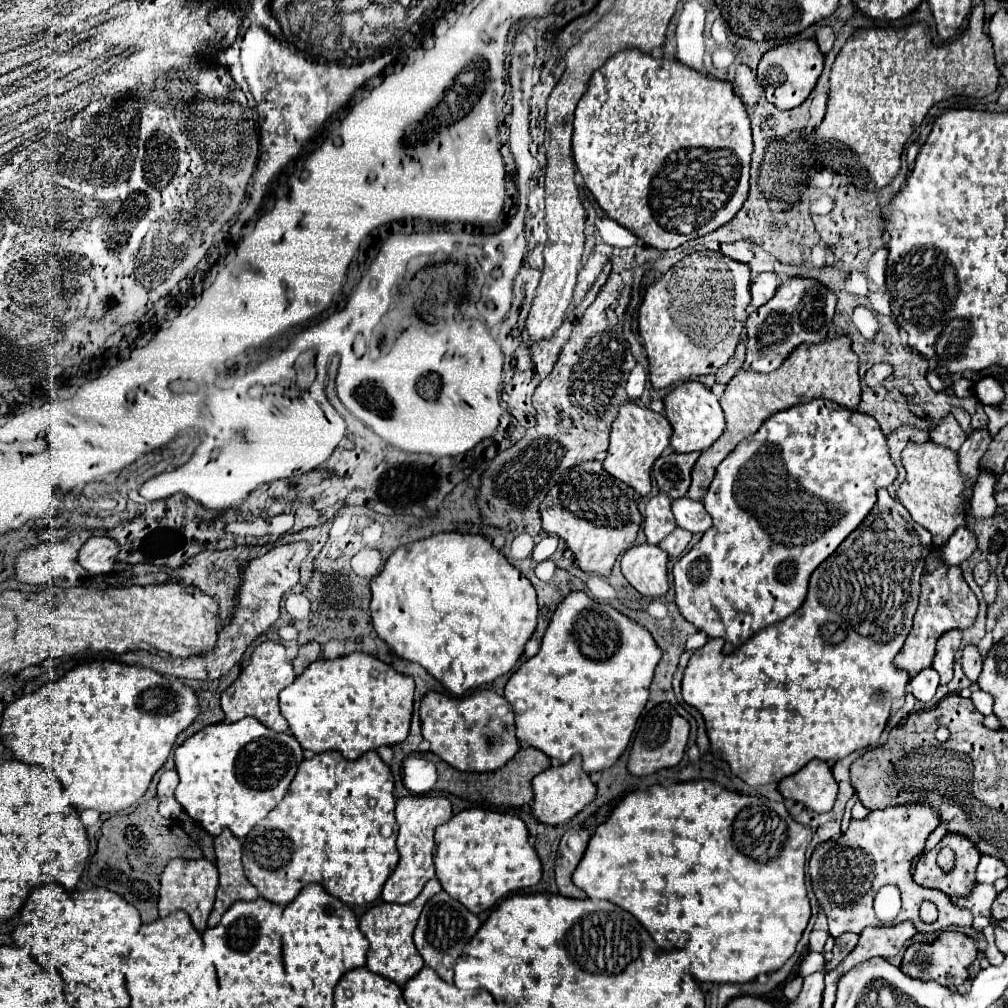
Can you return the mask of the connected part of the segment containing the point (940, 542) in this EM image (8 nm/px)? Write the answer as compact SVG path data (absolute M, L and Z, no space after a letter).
M930 440L922 444L912 442L902 450L902 462L906 468L906 480L896 490L896 496L906 506L914 522L918 522L932 534L932 542L936 546L944 546L952 536L952 532L966 522L964 510L966 478L958 468L958 452L934 444Z

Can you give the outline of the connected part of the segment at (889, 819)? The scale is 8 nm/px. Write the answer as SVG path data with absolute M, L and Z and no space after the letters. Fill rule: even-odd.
M894 806L874 810L864 820L852 820L848 832L844 832L838 840L828 840L816 846L808 866L812 890L828 916L830 934L834 938L838 938L842 932L860 934L866 926L880 926L880 920L876 918L872 908L872 900L884 884L896 884L902 892L902 910L898 914L898 924L910 920L918 932L938 932L948 926L972 926L972 912L958 908L942 890L924 888L912 880L912 860L924 850L924 842L936 826L938 816L928 806ZM926 900L938 906L940 916L934 924L924 924L918 918L918 908Z

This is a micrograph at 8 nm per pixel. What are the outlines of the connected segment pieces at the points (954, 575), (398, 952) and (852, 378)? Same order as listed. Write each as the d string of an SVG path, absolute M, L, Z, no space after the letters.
M932 548L930 554L926 556L926 566L922 572L922 590L920 590L920 604L914 616L914 628L912 634L908 636L904 648L900 650L900 654L896 656L894 664L898 668L904 668L910 672L910 676L918 674L920 670L928 668L932 664L934 652L936 652L936 640L952 630L952 628L968 628L974 624L978 614L978 598L974 596L974 592L970 590L970 586L966 584L960 566L948 566L942 560L942 552L940 548Z
M432 878L424 890L418 894L416 900L408 902L408 904L390 904L390 902L380 902L376 906L372 906L362 918L360 918L360 930L364 932L364 936L370 940L370 950L368 950L368 962L366 968L386 976L388 980L396 982L396 984L406 984L406 980L410 980L416 972L422 970L424 960L418 954L414 940L412 940L412 932L414 926L418 922L418 916L426 904L426 900L434 894L438 894L442 890L440 882L436 878Z
M848 336L838 338L826 338L820 344L800 344L794 348L784 360L780 368L768 374L752 372L752 370L740 370L728 384L724 394L720 396L722 410L726 414L726 430L712 444L712 448L704 450L694 464L692 470L692 486L688 490L688 498L702 500L710 488L710 482L714 478L716 466L746 438L754 436L762 422L772 416L778 410L786 410L790 406L810 402L814 398L826 398L832 400L844 408L856 408L860 402L860 376L858 376L858 356L850 348Z

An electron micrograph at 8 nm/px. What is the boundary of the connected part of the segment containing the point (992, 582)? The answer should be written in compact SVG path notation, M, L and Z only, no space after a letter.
M996 574L990 576L990 580L988 580L986 586L982 588L982 592L984 592L984 600L986 600L988 604L992 604L992 600L994 600L996 594L998 594L998 576L996 576Z

